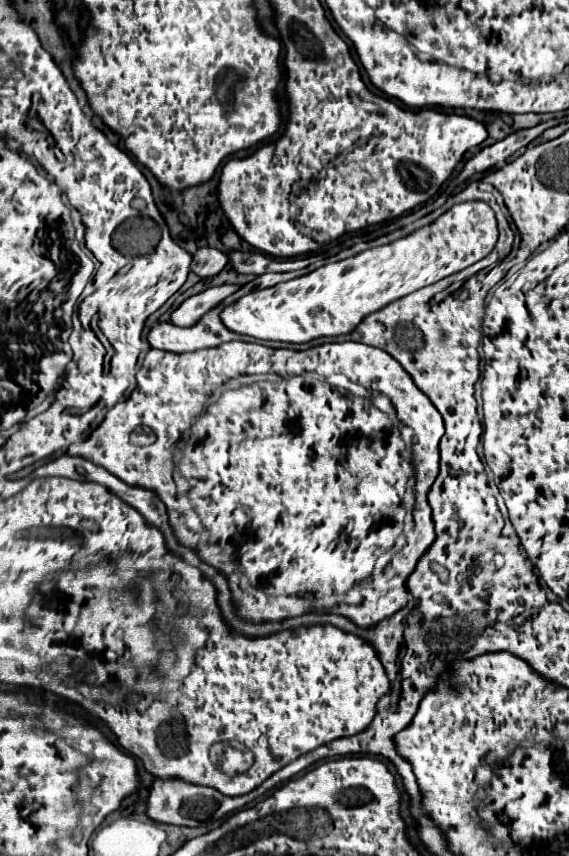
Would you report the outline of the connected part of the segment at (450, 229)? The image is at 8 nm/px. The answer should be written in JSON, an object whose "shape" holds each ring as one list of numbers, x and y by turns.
{"shape":[[486,202,456,204,432,224,392,244,320,266,310,274,272,288,254,290,226,306,220,312,220,320,228,330,256,340,304,344,320,336,350,334,368,314,482,260,492,252,496,240,496,216]]}

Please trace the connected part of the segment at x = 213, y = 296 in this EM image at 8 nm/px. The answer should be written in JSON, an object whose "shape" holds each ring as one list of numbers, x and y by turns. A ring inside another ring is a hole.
{"shape":[[222,284,222,286,212,286,206,288,204,292,198,292,190,298,186,298,174,312,172,312,172,322,176,326,194,326,200,316,206,314,206,310,210,310,212,306,216,306,218,302,222,302,226,296,230,296,232,292,236,292,240,286,232,286,232,284]]}

